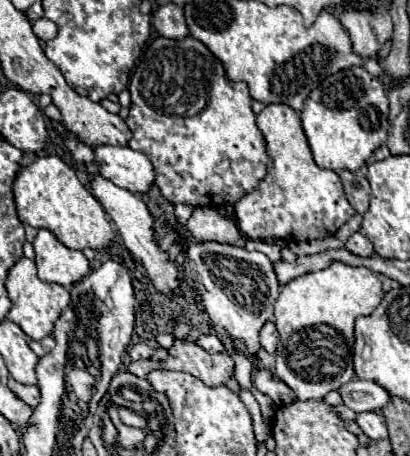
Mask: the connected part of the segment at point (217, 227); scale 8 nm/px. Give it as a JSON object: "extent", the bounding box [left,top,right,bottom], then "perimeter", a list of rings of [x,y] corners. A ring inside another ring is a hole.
{"extent":[185,206,245,246],"perimeter":[[[199,206],[193,210],[193,216],[185,224],[187,232],[195,242],[221,242],[231,246],[243,246],[245,238],[239,232],[239,226],[233,220],[221,218],[215,208]]]}

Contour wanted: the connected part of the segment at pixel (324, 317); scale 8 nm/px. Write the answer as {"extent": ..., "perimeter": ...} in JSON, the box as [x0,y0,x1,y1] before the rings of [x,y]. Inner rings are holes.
{"extent":[275,262,383,400],"perimeter":[[[331,262],[327,268],[299,276],[297,280],[291,280],[287,286],[283,286],[277,302],[275,302],[275,324],[281,334],[281,342],[277,348],[277,376],[297,394],[299,400],[311,400],[311,398],[323,398],[327,392],[341,388],[347,384],[353,376],[353,324],[357,316],[371,314],[377,304],[383,300],[383,290],[379,278],[363,266],[349,266],[343,262]],[[319,324],[333,326],[335,330],[313,330]]]}

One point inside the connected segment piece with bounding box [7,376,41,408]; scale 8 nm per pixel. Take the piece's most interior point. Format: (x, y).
(30, 395)

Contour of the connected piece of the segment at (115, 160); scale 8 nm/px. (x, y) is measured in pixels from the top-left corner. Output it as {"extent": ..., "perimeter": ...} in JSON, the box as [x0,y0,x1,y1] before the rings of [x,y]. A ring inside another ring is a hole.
{"extent":[93,146,155,194],"perimeter":[[[95,146],[93,150],[101,174],[113,180],[113,184],[141,194],[147,194],[155,186],[155,168],[145,154],[129,146]]]}

